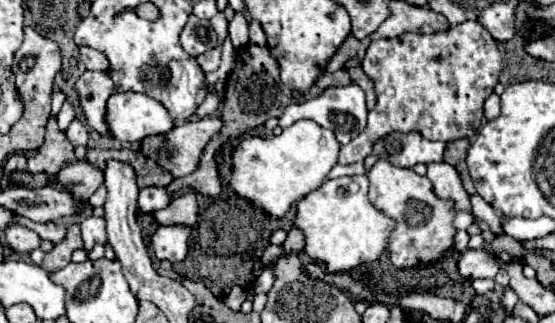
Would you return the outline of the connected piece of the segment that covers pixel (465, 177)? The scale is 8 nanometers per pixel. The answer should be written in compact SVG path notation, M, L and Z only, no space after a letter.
M457 139L457 141L451 141L445 149L445 161L449 165L453 165L463 181L463 187L469 195L476 193L472 179L469 179L469 173L467 173L466 157L467 149L469 149L469 139Z

